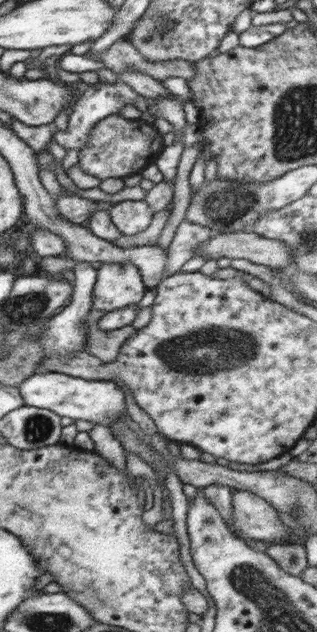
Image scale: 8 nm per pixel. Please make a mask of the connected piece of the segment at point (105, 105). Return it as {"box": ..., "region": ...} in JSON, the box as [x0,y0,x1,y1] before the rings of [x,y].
{"box":[51,79,139,151],"region":[[[117,79],[114,83],[95,82],[93,85],[88,85],[87,89],[79,93],[78,96],[79,98],[71,108],[71,114],[68,116],[65,130],[58,131],[53,129],[51,135],[51,138],[65,150],[76,149],[79,151],[84,146],[90,134],[89,130],[92,129],[97,121],[103,119],[105,116],[118,113],[126,105],[132,105],[135,99],[139,97],[139,94],[135,93],[129,85]]]}

